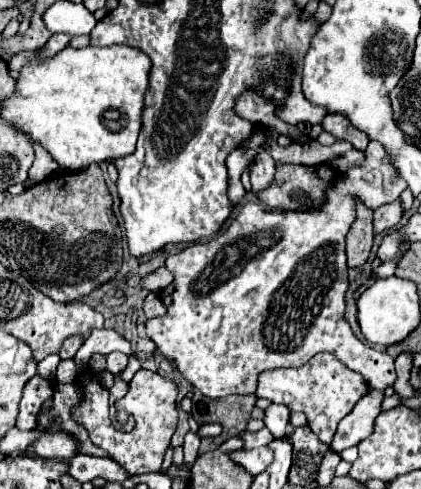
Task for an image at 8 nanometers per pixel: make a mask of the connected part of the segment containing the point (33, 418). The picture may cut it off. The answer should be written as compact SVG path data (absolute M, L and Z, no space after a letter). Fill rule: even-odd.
M33 376L23 390L23 398L19 404L19 416L17 416L17 428L19 430L35 430L37 428L37 412L39 404L47 400L47 396L53 396L53 384L41 376Z

